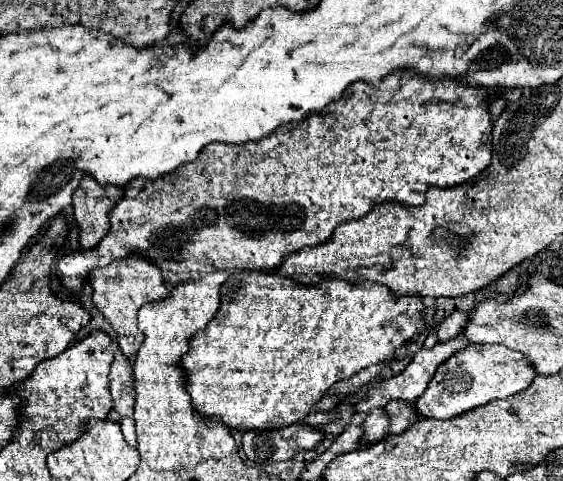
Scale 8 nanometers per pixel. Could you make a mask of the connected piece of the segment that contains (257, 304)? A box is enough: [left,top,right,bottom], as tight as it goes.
[180,271,424,431]

